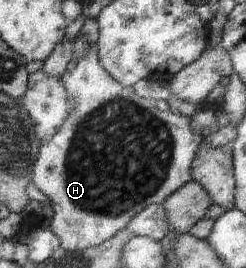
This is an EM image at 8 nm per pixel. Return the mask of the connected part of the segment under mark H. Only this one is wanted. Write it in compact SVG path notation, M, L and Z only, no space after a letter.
M86 18L82 25L80 32L88 47L83 51L83 54L77 60L77 66L69 73L65 73L61 78L67 86L67 91L71 96L71 112L64 122L63 128L60 133L57 133L50 141L42 142L40 153L33 169L33 183L42 193L48 197L48 201L53 208L53 216L50 221L50 228L60 238L61 247L70 252L80 251L83 252L91 247L99 246L105 241L111 240L117 233L123 231L131 224L131 221L150 204L158 202L164 203L168 197L176 193L180 188L183 188L189 181L193 180L191 172L192 164L198 149L203 144L203 138L200 134L192 131L192 117L184 116L168 109L160 111L156 107L154 100L148 98L141 98L134 88L122 85L108 73L101 57L99 56L98 41L100 39L100 27L97 18Z

